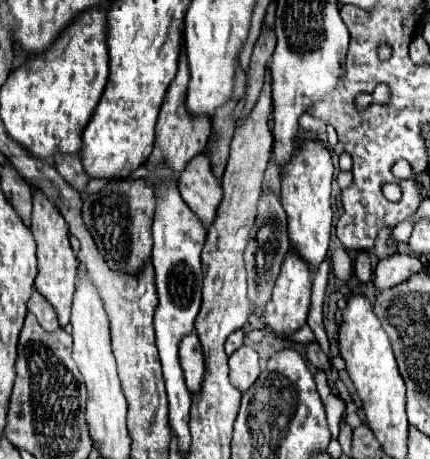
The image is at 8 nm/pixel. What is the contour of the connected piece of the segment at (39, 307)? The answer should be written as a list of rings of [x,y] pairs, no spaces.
[[[33,292],[33,296],[29,298],[29,312],[33,312],[39,320],[39,324],[47,330],[47,332],[55,332],[59,328],[59,322],[57,322],[57,314],[53,310],[53,306],[43,300],[37,292]]]

